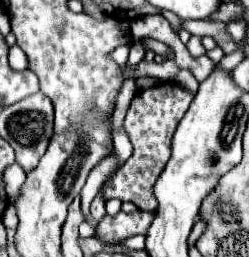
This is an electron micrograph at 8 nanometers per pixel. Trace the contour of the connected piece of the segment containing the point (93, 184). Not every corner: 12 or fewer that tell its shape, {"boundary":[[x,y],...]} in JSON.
{"boundary":[[111,153],[89,173],[81,189],[81,211],[89,217],[93,197],[115,165]]}

